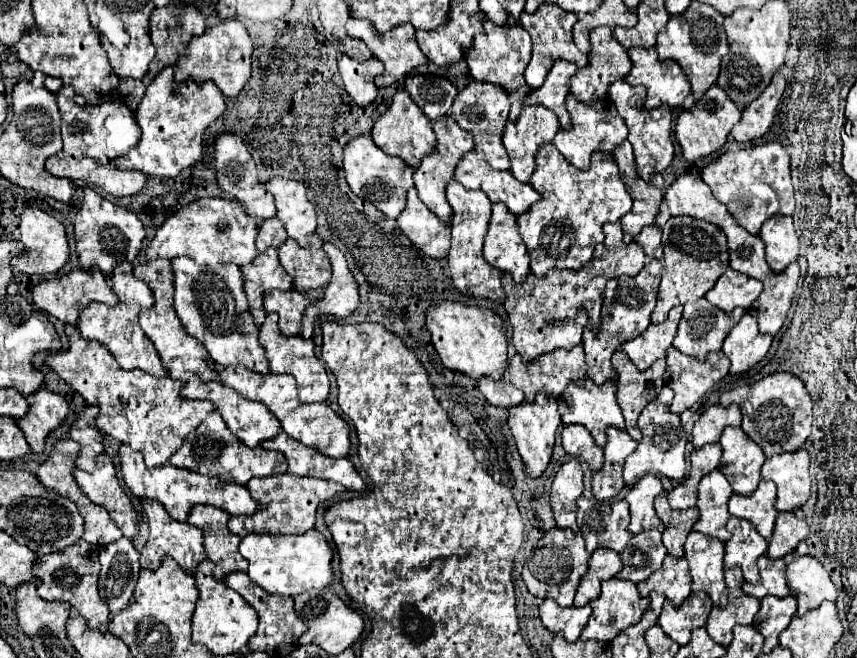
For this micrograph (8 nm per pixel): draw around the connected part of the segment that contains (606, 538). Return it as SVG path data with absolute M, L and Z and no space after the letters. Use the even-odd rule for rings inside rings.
M579 497L577 501L577 525L585 537L587 551L597 547L609 547L617 553L625 549L633 537L627 531L629 503L627 501L597 501Z

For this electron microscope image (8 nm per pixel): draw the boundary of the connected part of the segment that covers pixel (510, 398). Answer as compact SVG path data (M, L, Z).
M481 377L479 381L479 389L481 393L485 395L485 399L495 405L495 407L513 407L513 405L519 405L525 395L513 387L513 383L501 379L501 381L489 381L489 377Z

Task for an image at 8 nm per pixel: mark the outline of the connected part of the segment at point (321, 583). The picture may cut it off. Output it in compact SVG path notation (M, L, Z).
M315 529L303 535L247 535L239 543L239 553L249 561L249 579L271 595L293 597L309 589L323 589L333 577L333 551Z

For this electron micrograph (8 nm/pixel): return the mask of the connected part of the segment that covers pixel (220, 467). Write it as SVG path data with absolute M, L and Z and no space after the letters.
M217 411L209 413L209 419L197 427L195 435L189 437L169 461L175 467L191 469L191 471L197 471L201 475L219 477L221 481L239 483L239 485L245 485L253 477L271 477L271 475L279 475L279 473L287 471L287 461L281 453L265 451L263 447L251 449L251 447L243 445L241 441L237 441L231 435L231 431L227 429L225 421L221 419L221 415Z

